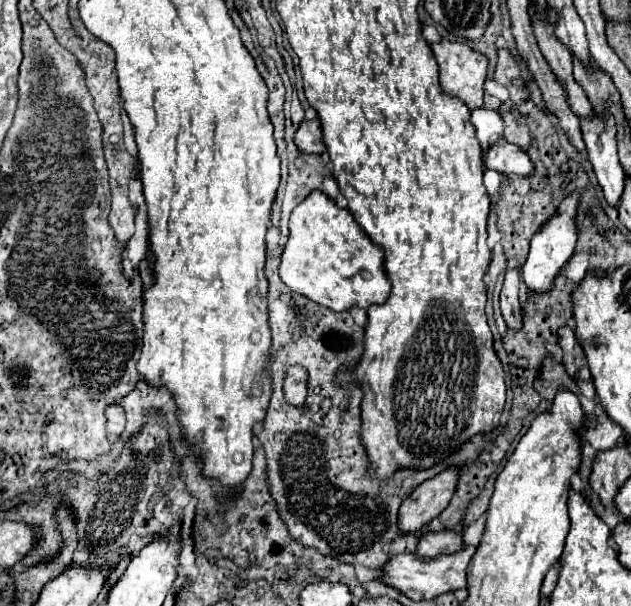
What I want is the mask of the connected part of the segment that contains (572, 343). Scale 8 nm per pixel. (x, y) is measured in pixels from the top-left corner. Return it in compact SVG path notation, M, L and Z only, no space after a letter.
M564 326L564 328L558 332L558 344L560 344L562 352L564 352L562 364L566 366L566 372L576 380L576 378L578 378L576 374L578 374L578 370L586 364L586 358L584 358L582 346L578 344L574 332L572 332L568 326Z

